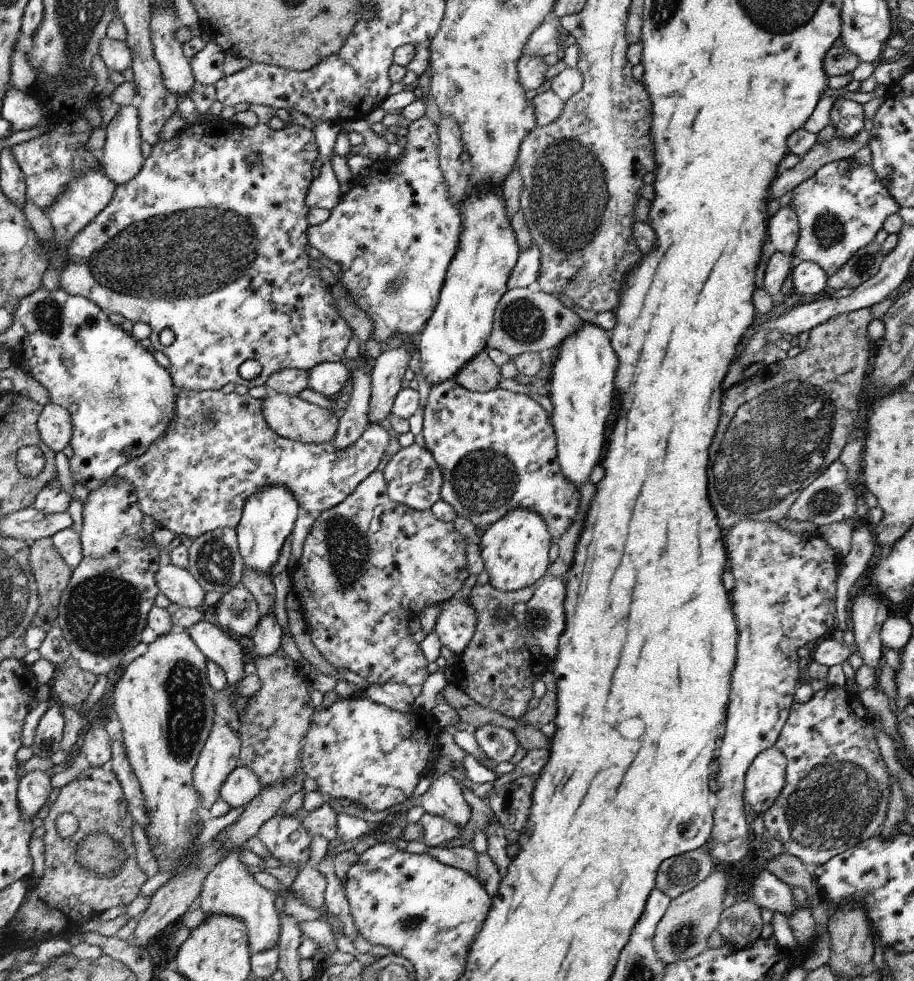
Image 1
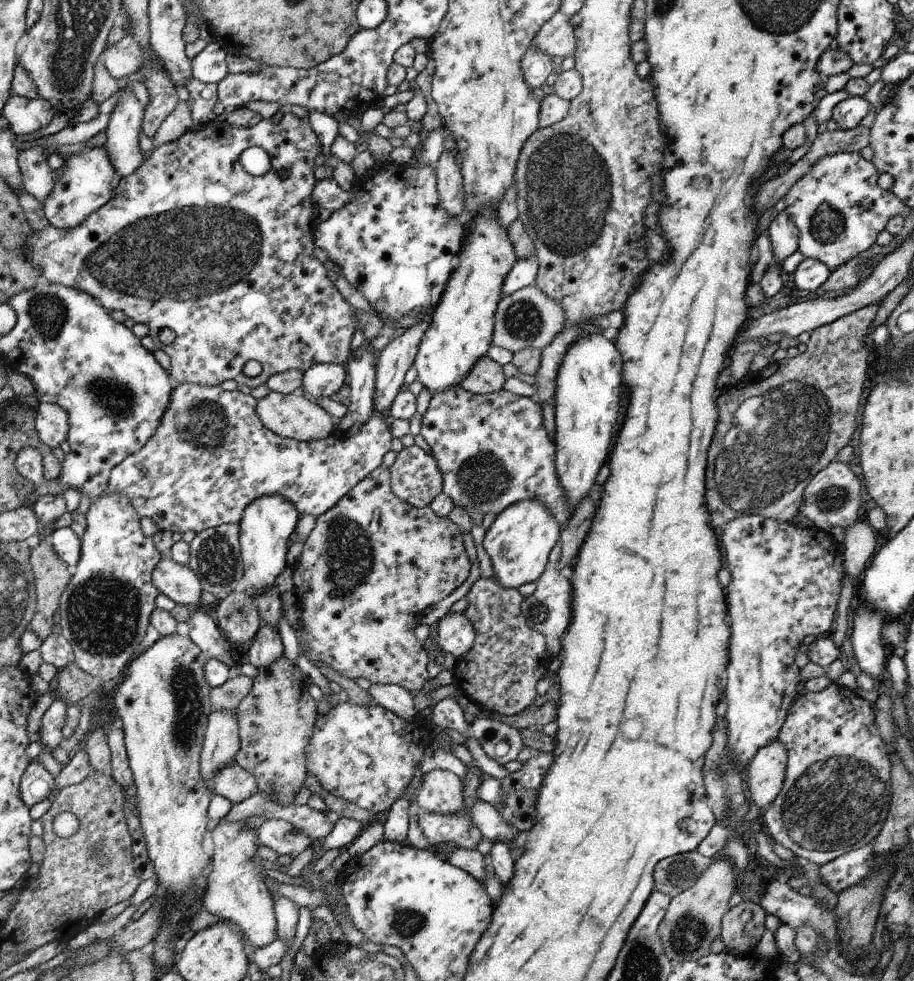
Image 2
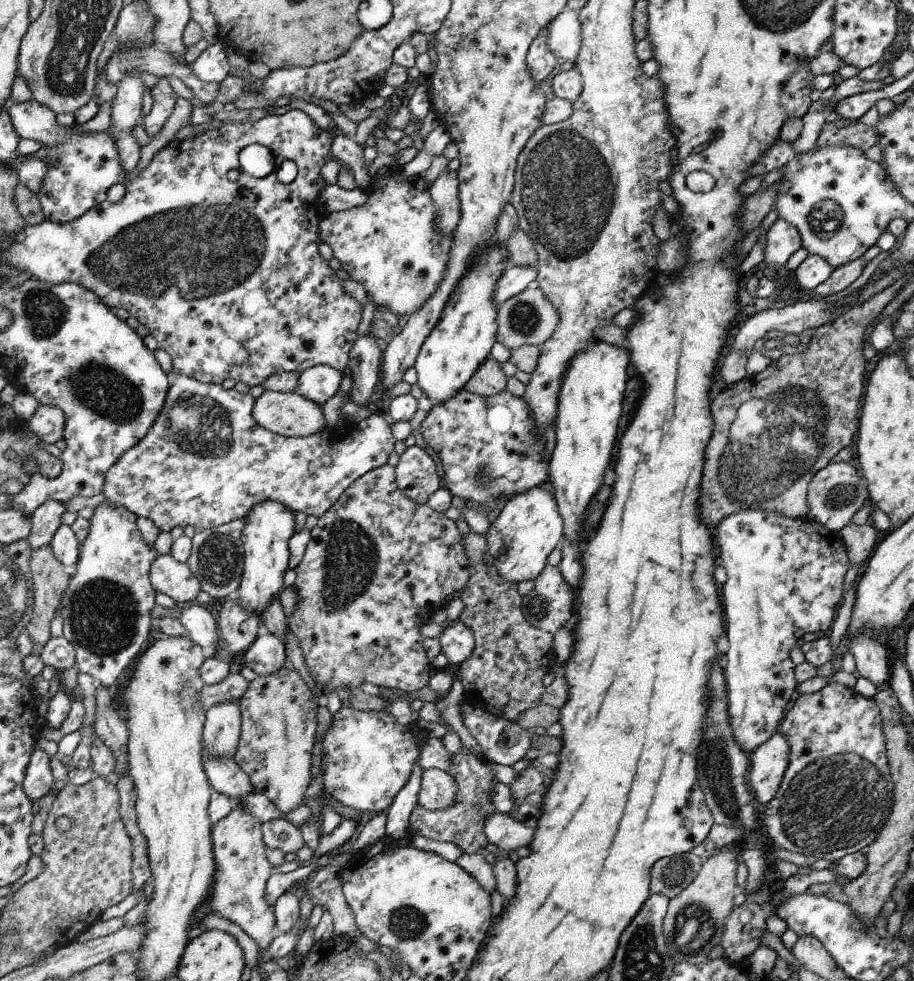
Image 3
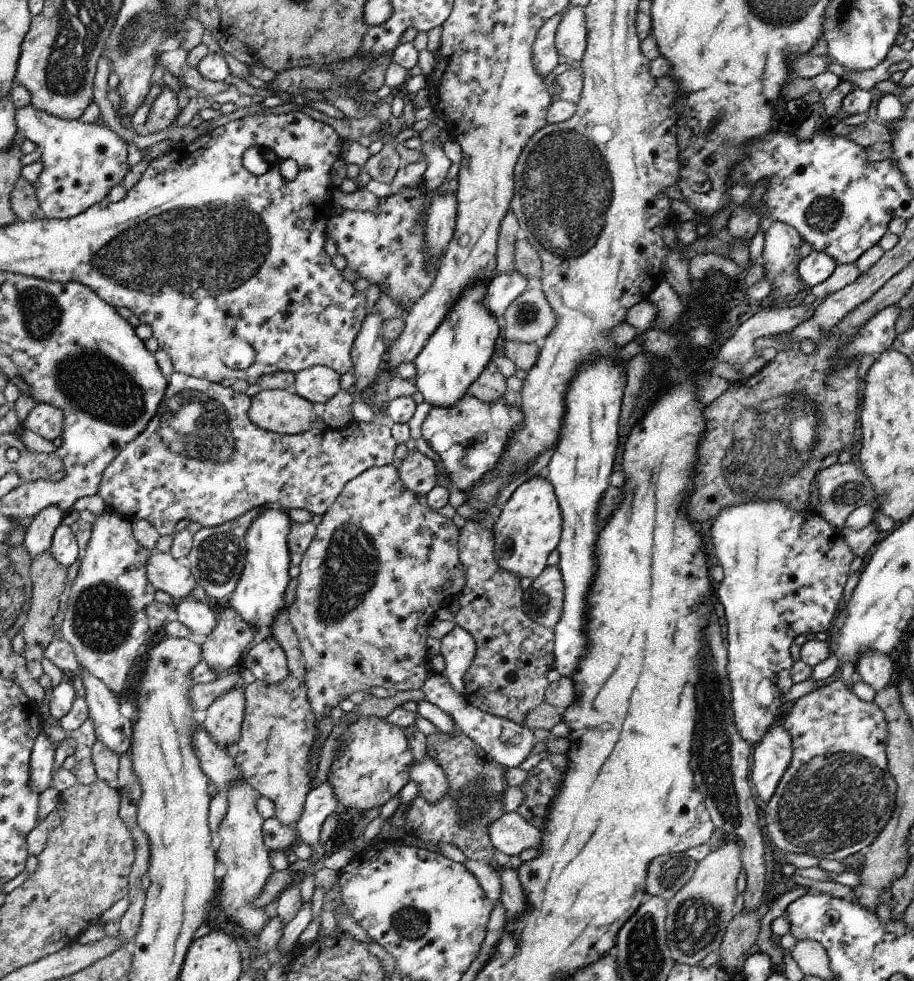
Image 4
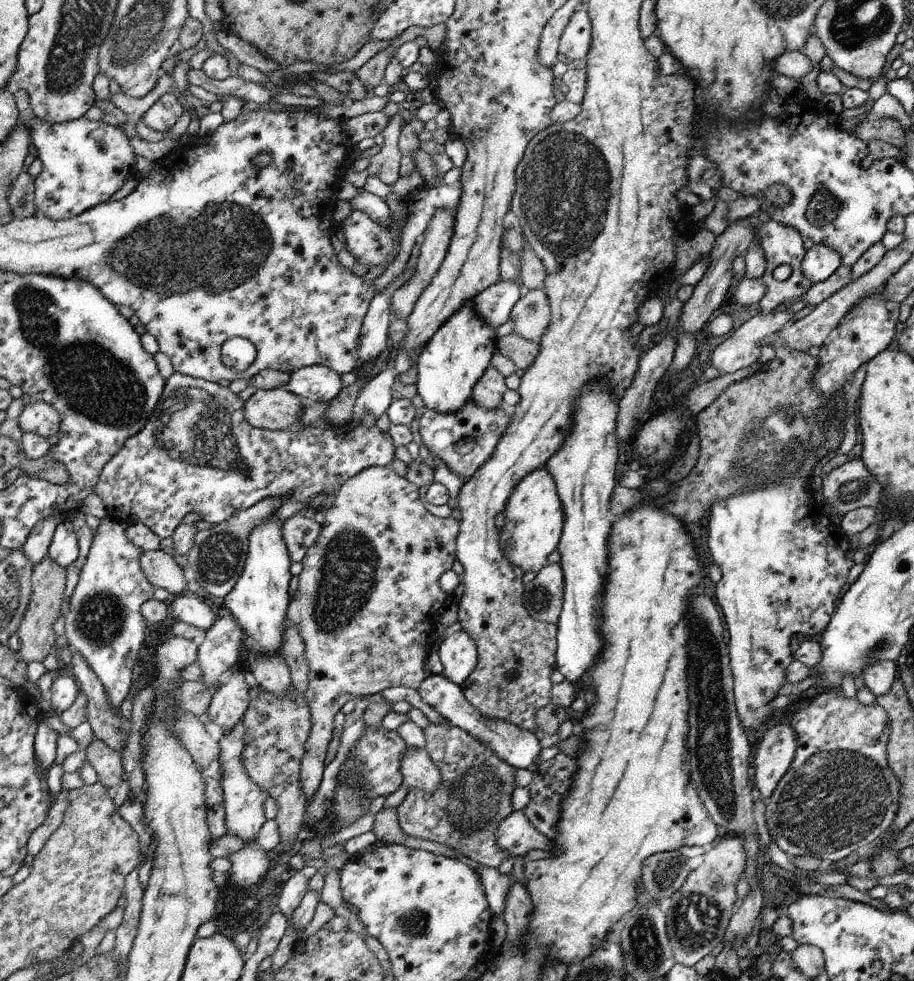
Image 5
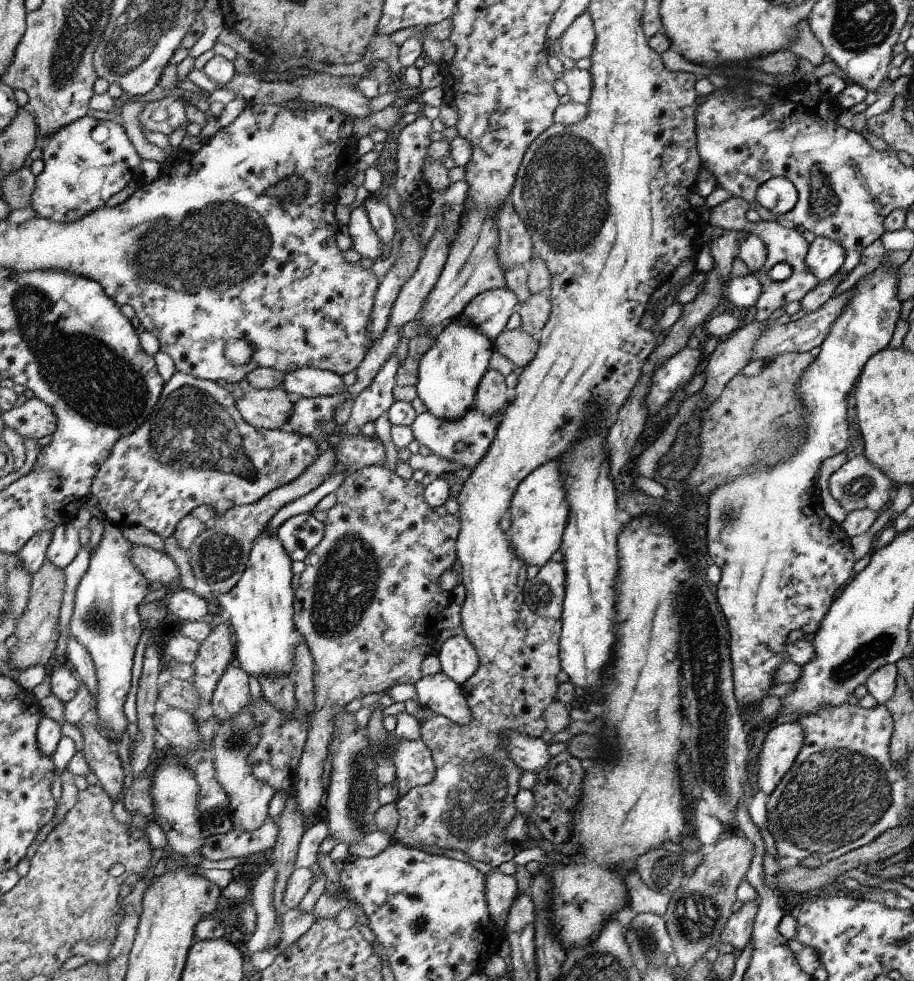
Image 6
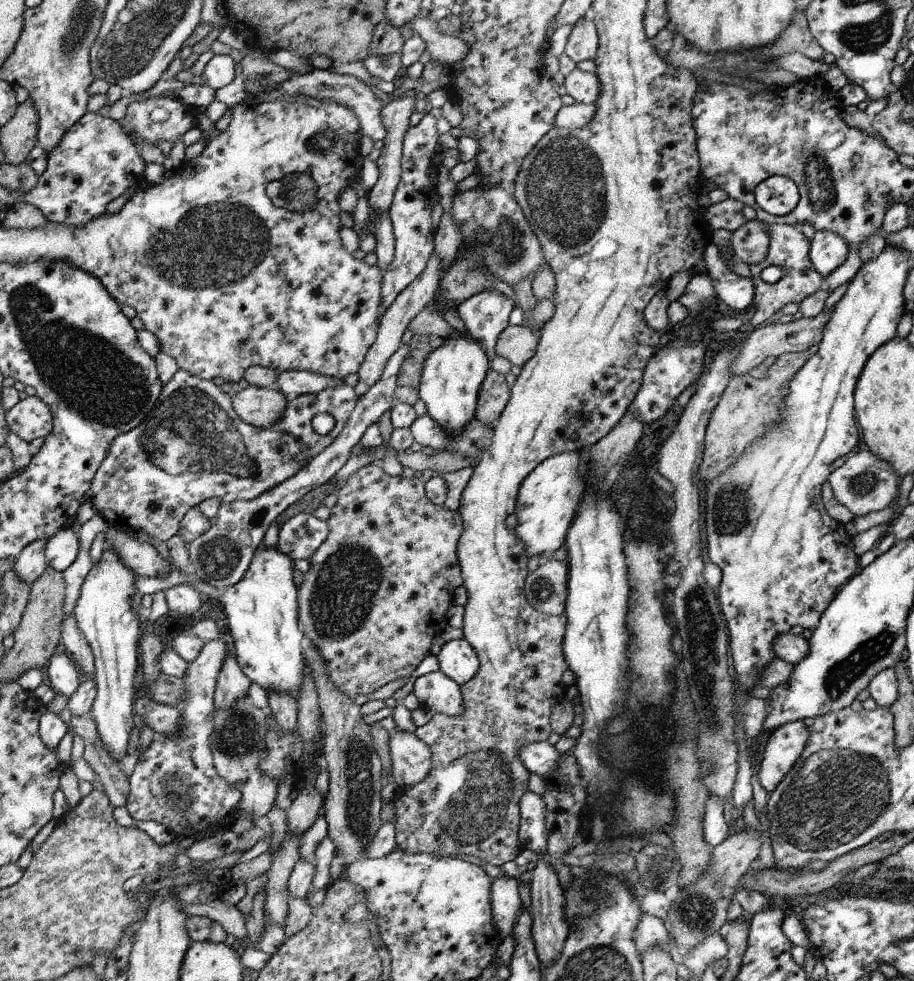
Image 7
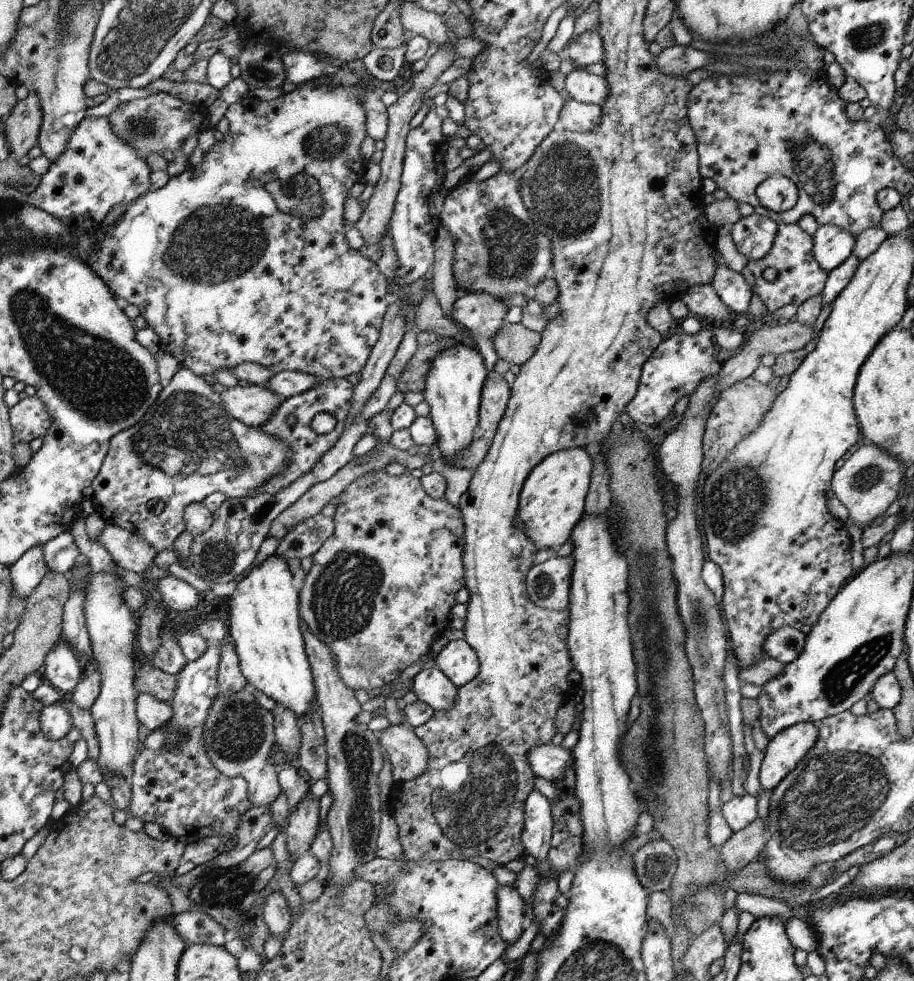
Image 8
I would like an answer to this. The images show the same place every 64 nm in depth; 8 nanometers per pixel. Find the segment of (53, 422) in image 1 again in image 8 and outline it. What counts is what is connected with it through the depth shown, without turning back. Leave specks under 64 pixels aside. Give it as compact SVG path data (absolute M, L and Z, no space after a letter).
M22 395L10 409L10 421L15 438L20 442L32 442L39 436L45 437L53 424L47 405L37 395Z

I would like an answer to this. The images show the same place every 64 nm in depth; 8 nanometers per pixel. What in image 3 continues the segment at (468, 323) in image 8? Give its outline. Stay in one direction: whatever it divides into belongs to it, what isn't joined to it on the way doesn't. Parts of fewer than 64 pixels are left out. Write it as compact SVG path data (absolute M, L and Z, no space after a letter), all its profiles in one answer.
M508 266L495 288L497 308L510 297L522 292L532 280L537 280L537 267Z

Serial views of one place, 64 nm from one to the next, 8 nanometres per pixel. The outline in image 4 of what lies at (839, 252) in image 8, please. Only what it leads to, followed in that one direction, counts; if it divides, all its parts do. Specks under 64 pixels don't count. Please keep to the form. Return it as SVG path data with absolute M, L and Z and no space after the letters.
M812 251L798 263L797 273L805 288L812 288L830 278L837 266L836 261L825 252Z

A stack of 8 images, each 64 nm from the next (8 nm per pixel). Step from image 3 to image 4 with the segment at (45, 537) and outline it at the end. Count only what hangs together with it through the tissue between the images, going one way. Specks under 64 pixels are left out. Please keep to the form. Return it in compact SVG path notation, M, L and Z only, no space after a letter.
M58 506L44 508L44 510L32 520L31 527L26 530L24 548L32 559L40 556L42 552L51 548L54 534L58 526L62 524L63 512Z

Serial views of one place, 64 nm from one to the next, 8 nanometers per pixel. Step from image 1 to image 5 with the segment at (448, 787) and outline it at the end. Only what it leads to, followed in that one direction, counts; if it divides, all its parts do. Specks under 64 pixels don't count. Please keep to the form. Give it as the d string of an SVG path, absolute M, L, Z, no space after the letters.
M410 748L404 752L400 762L402 786L386 798L383 808L397 808L408 794L409 788L418 788L428 794L436 792L440 786L440 770L428 756L425 748Z

